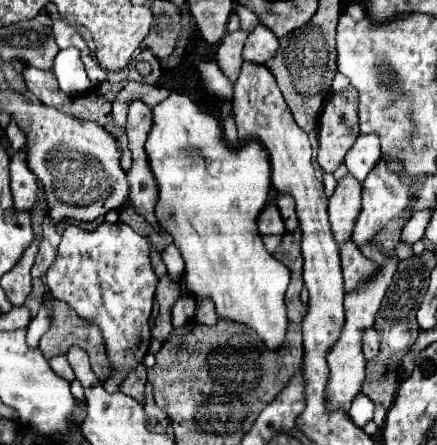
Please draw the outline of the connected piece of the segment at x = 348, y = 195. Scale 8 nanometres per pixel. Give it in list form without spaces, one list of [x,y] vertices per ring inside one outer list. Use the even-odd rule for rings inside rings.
[[[348,172],[338,182],[334,194],[328,198],[330,226],[338,244],[352,236],[354,220],[358,218],[360,212],[360,194],[362,194],[362,182]]]

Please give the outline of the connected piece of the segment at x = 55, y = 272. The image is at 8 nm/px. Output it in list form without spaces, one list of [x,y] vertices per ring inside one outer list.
[[[102,222],[94,230],[83,230],[73,223],[68,223],[61,235],[61,241],[57,248],[56,260],[50,266],[46,274],[46,284],[50,294],[56,300],[64,300],[80,318],[88,320],[90,324],[96,324],[102,332],[104,344],[106,344],[106,356],[110,360],[112,374],[104,384],[106,392],[118,392],[122,380],[126,378],[126,372],[136,368],[150,346],[150,314],[154,304],[154,292],[158,284],[158,276],[152,270],[150,264],[150,252],[148,242],[142,234],[134,232],[128,224],[108,224]]]

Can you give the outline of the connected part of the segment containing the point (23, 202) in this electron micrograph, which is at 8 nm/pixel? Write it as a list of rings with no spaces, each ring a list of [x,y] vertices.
[[[20,150],[12,156],[10,162],[10,188],[14,196],[14,204],[18,210],[30,210],[36,202],[38,182],[34,172],[28,168],[26,152]]]

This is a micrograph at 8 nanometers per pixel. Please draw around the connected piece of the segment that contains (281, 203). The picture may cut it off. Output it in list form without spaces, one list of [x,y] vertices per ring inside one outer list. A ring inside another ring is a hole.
[[[280,194],[278,196],[278,208],[280,208],[280,214],[286,222],[286,230],[292,232],[298,228],[298,216],[296,216],[296,202],[292,196],[288,194]]]

